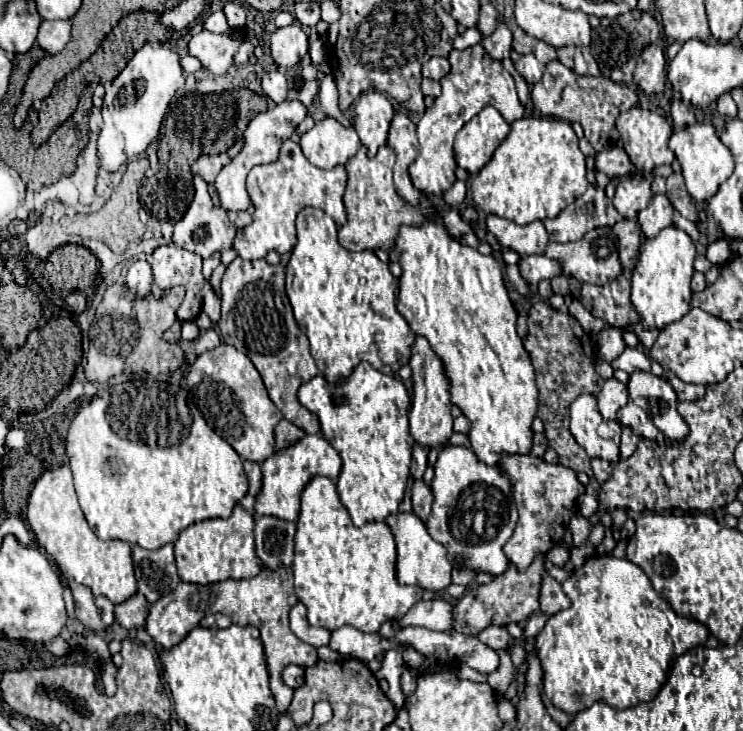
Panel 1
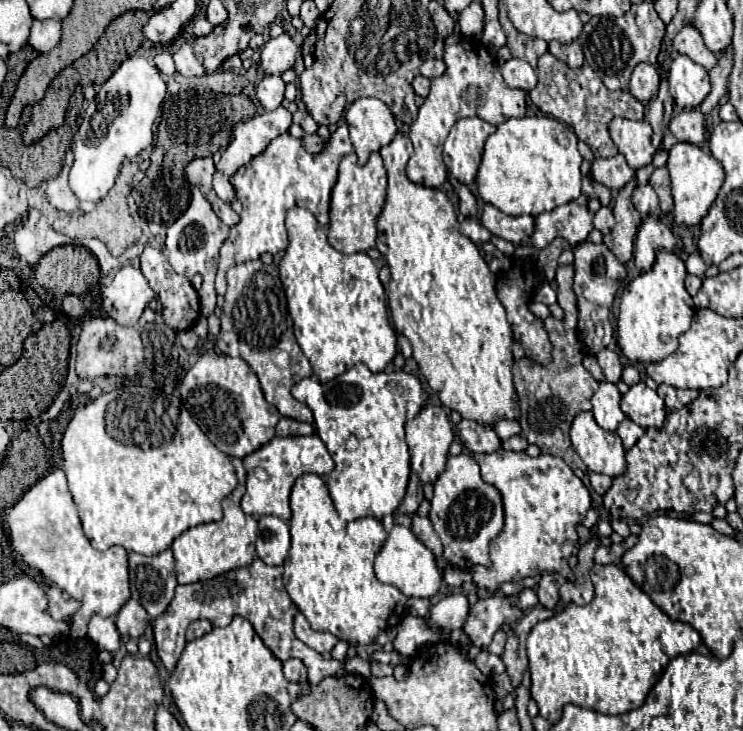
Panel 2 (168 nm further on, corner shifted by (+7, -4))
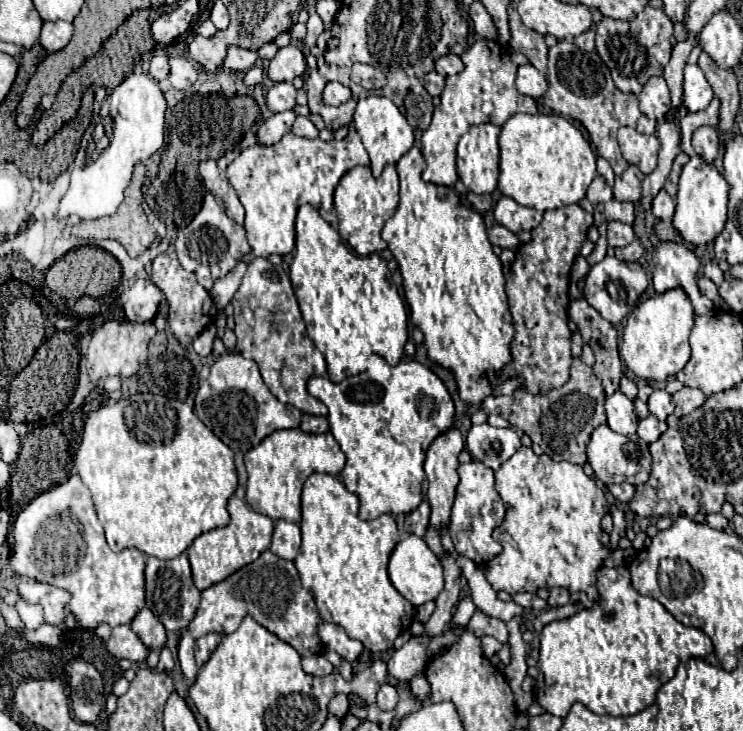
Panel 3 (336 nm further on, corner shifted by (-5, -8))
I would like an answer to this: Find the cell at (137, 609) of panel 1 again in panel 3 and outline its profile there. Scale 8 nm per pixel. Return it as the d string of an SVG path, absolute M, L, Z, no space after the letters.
M144 607L136 619L132 621L132 629L136 631L136 635L140 637L140 641L148 647L148 649L160 649L166 645L166 631L164 625L156 619L156 615Z

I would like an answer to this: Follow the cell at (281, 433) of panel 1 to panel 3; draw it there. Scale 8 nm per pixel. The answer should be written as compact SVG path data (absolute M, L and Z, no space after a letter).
M302 415L300 429L308 431L308 433L326 433L328 431L328 419L316 417L316 415Z

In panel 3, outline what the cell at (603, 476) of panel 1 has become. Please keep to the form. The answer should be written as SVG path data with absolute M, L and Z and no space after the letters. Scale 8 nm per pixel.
M630 483L612 485L612 487L608 487L608 489L610 489L610 493L612 493L618 501L622 501L622 503L630 503L632 497L634 497L634 491L636 491L636 487L630 485Z

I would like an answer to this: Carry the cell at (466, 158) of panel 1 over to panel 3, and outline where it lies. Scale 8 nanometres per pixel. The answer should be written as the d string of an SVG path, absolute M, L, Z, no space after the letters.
M492 123L476 125L458 143L458 177L468 191L492 193L498 185L500 127Z

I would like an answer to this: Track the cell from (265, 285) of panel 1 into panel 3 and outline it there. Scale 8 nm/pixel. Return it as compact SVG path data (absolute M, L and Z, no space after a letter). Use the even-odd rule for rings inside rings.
M264 257L252 259L242 277L240 289L232 299L232 305L236 321L234 333L238 337L236 351L242 353L246 359L252 357L258 363L258 367L262 365L260 373L272 395L282 403L298 407L302 413L326 417L328 409L324 407L324 403L306 391L306 383L310 377L326 373L326 363L322 353L306 335L306 323L298 309L294 289L286 271L274 267ZM244 303L248 303L246 307L252 311L252 319L246 317Z

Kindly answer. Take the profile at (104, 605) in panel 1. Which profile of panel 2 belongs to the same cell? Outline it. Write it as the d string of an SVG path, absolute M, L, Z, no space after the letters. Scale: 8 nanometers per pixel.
M92 615L90 623L88 623L88 639L98 649L106 649L110 653L120 647L120 633L118 633L112 617Z

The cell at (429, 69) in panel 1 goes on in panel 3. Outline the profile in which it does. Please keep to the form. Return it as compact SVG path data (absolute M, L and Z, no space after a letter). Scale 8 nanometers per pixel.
M444 55L444 57L440 57L440 59L436 59L436 71L440 73L440 75L444 75L444 77L448 77L448 75L456 75L456 73L460 73L464 69L464 63L462 63L462 59L458 57L458 55Z

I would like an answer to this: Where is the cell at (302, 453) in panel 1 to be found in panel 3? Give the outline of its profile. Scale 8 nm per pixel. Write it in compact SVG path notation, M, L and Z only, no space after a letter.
M300 428L282 429L268 435L260 445L252 447L244 455L244 465L248 471L246 483L246 503L262 515L278 521L301 520L301 493L304 481L312 473L330 473L338 475L344 469L346 455L340 451L340 445L330 433L314 435Z

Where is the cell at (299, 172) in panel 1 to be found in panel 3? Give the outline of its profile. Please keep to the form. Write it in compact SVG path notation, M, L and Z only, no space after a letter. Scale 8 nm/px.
M350 125L350 133L342 141L320 141L320 139L304 139L292 133L284 135L278 143L264 147L264 145L250 145L246 147L230 165L228 165L228 179L230 185L236 189L240 203L246 209L244 229L246 239L252 247L246 261L254 257L268 257L272 253L286 255L294 251L294 223L298 207L302 203L310 203L318 213L338 227L336 211L334 211L334 189L340 177L356 165L368 165L368 153Z

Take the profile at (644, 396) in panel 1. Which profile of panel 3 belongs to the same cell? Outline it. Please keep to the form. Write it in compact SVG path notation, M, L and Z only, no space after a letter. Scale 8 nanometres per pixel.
M656 389L648 399L648 407L650 407L652 415L656 415L658 419L666 419L674 411L672 395L666 393L664 389Z

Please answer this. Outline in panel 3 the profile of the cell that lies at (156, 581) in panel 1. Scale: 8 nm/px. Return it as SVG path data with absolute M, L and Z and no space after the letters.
M186 553L176 559L162 561L156 557L148 557L146 561L146 607L162 621L168 631L184 631L188 623L196 615L200 605L200 591L196 589L190 573L190 563Z

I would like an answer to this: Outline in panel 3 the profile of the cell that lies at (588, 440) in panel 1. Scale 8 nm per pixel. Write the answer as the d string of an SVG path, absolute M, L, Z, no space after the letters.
M600 425L588 443L588 463L594 469L596 479L600 479L604 485L614 485L614 483L632 483L632 485L642 485L648 481L650 475L650 461L646 451L644 461L636 461L628 457L626 445L636 443L638 437L626 437L614 433L608 425Z

